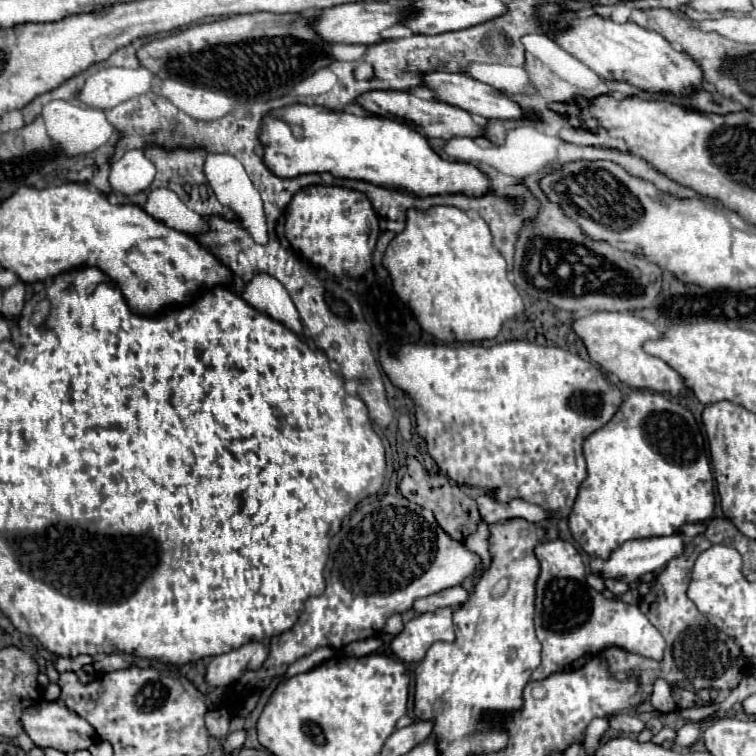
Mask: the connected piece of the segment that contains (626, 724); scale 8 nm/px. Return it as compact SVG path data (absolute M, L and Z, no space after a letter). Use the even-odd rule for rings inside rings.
M615 714L613 716L613 726L619 732L625 732L625 734L629 734L629 732L635 732L637 734L637 732L641 732L645 728L643 722L639 722L639 720L635 720L635 718L627 716L627 714Z

